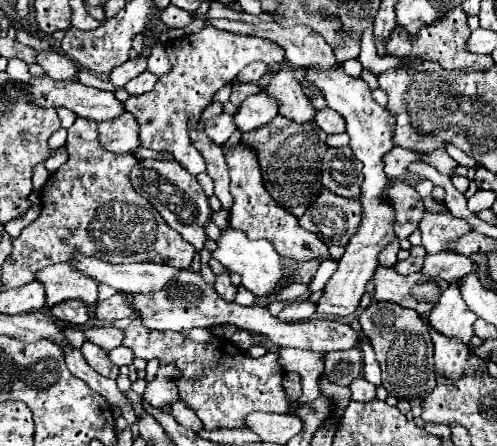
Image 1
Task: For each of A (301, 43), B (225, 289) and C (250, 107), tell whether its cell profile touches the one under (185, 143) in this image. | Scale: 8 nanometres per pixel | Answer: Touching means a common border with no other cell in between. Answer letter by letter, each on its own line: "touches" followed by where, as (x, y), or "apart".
A: touches (250, 35)
B: apart
C: apart

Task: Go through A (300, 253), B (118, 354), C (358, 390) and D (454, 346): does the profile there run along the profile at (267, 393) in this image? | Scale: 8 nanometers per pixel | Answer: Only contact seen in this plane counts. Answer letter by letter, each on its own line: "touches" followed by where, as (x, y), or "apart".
A: apart
B: touches (129, 349)
C: apart
D: apart

